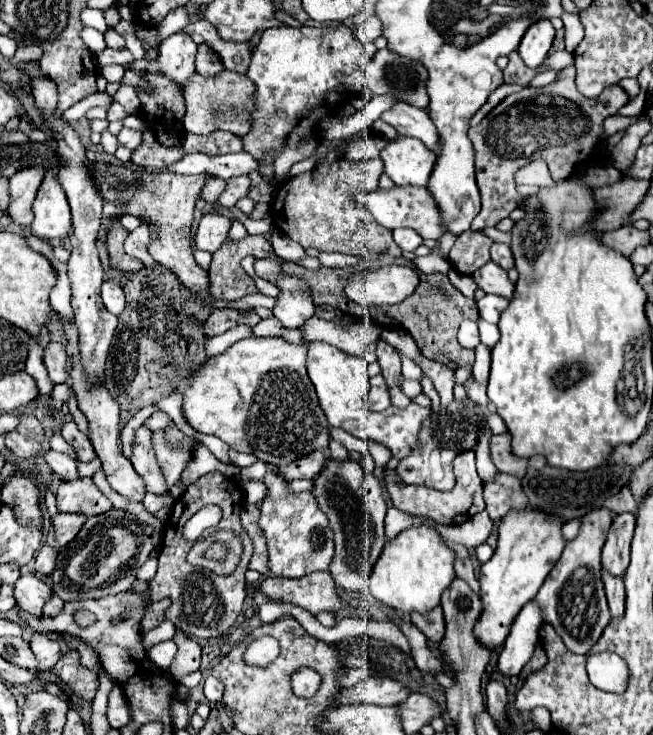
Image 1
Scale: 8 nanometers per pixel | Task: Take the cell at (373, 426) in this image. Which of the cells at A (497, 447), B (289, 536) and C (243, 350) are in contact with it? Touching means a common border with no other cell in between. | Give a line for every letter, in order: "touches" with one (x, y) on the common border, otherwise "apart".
A: apart
B: apart
C: touches (315, 388)

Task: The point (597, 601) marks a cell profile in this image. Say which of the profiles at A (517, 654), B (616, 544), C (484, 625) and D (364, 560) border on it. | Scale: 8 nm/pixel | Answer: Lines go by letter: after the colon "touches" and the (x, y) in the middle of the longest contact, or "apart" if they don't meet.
A: touches (540, 611)
B: touches (604, 543)
C: touches (549, 571)
D: apart

